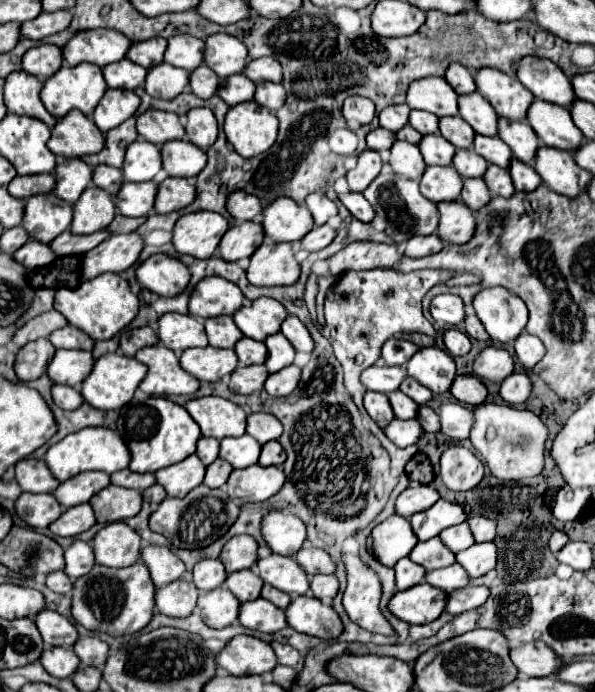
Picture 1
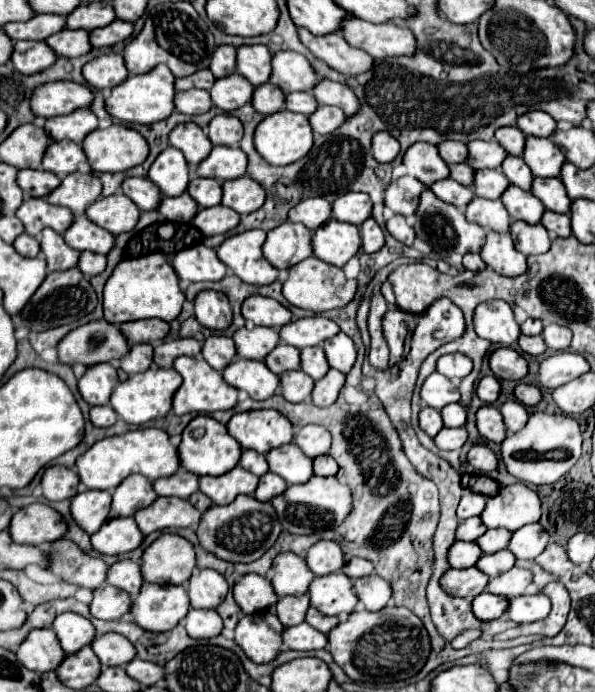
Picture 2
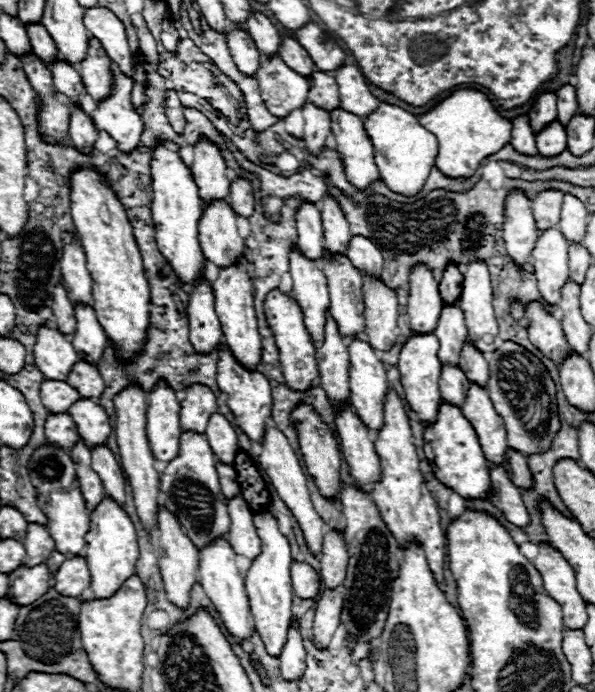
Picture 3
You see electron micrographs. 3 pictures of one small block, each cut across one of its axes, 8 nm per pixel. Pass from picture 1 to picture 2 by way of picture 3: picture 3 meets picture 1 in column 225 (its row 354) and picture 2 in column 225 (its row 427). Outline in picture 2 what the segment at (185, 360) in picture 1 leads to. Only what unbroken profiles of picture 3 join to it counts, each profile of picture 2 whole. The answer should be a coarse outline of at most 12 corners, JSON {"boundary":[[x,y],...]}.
{"boundary":[[234,358],[222,372],[226,384],[268,400],[278,374],[262,360]]}

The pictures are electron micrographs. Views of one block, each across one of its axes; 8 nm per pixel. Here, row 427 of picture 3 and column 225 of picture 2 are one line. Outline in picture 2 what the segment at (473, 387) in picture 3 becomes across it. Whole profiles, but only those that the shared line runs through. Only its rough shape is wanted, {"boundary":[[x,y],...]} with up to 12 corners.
{"boundary":[[244,468],[202,476],[200,492],[214,504],[254,494],[258,476]]}

